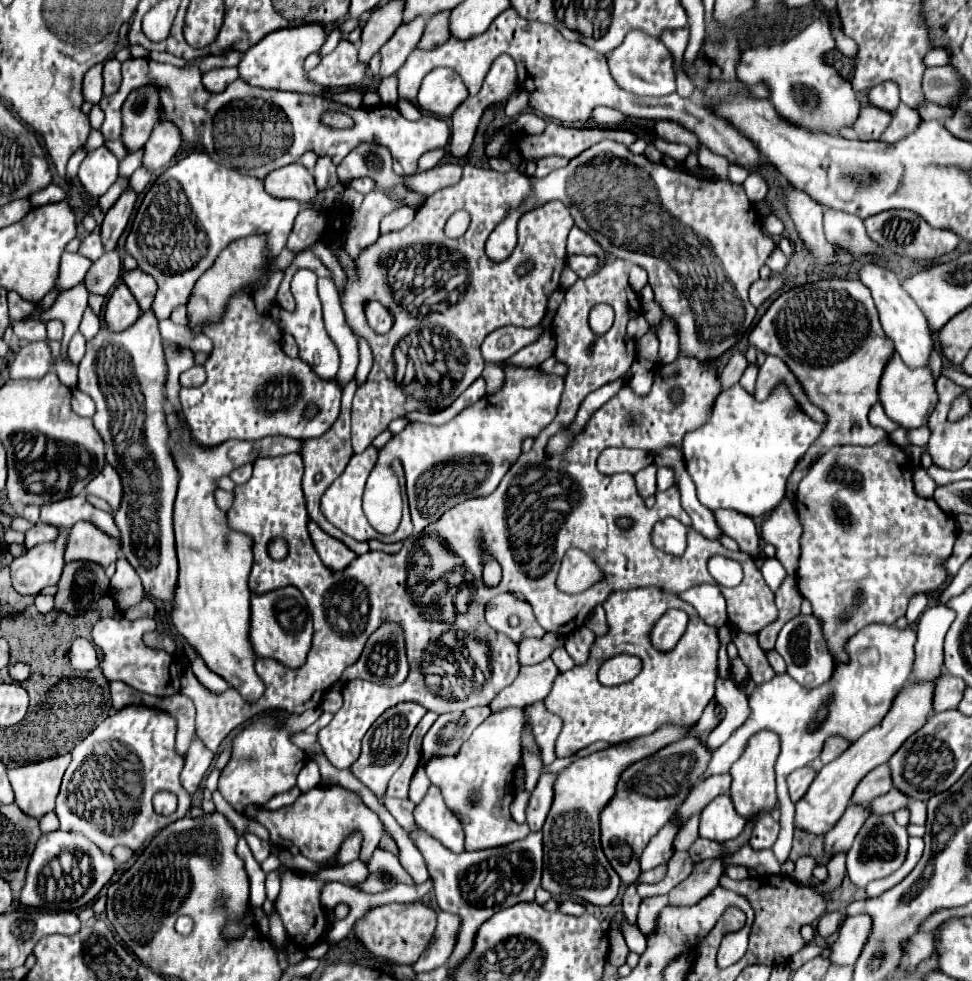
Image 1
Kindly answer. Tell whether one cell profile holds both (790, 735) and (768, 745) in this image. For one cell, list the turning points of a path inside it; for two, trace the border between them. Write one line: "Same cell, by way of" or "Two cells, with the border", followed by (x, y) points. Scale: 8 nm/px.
Two cells, with the border (730, 773), (733, 764), (745, 753), (745, 748), (754, 735), (762, 731), (774, 732), (780, 738), (780, 752), (774, 767), (778, 803)

